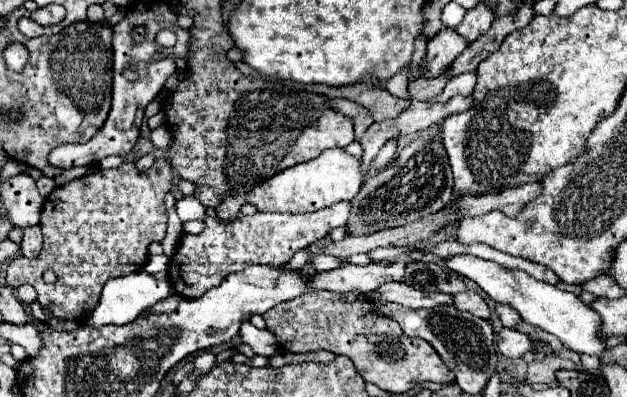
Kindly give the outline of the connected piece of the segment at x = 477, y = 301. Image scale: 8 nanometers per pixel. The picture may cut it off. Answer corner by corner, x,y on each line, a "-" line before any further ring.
461,292
461,294
455,294
455,308
459,310
467,310
479,318
491,318
491,310
487,306
487,302
477,294
477,292

